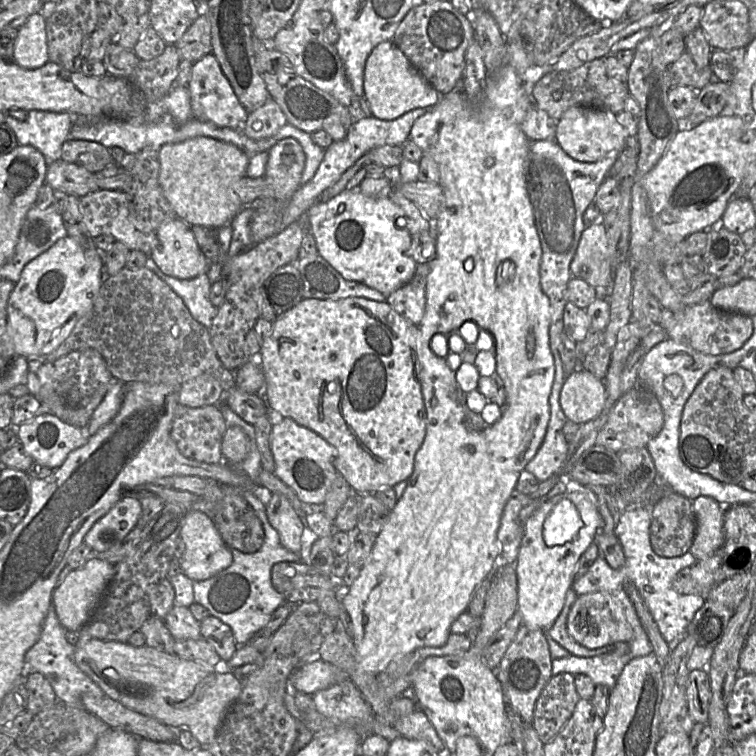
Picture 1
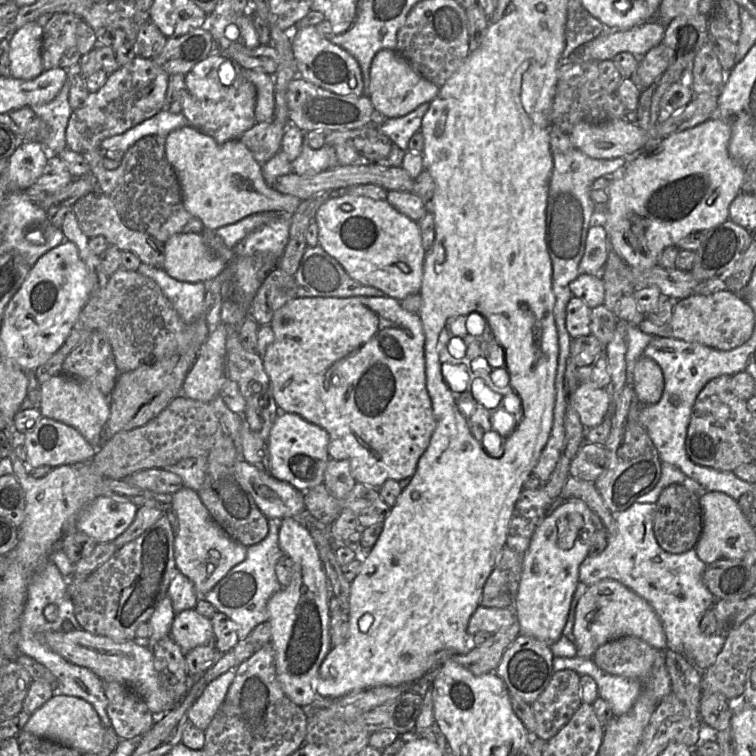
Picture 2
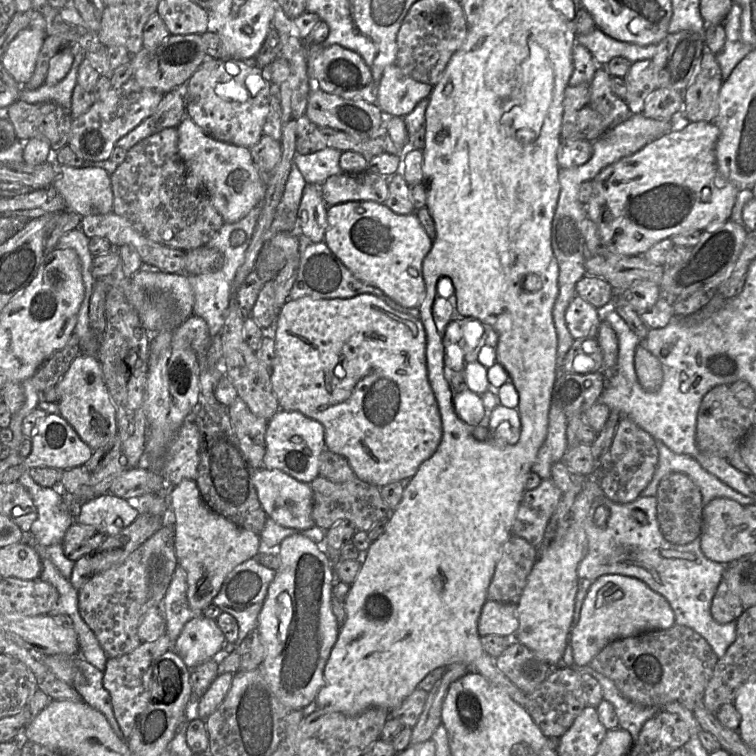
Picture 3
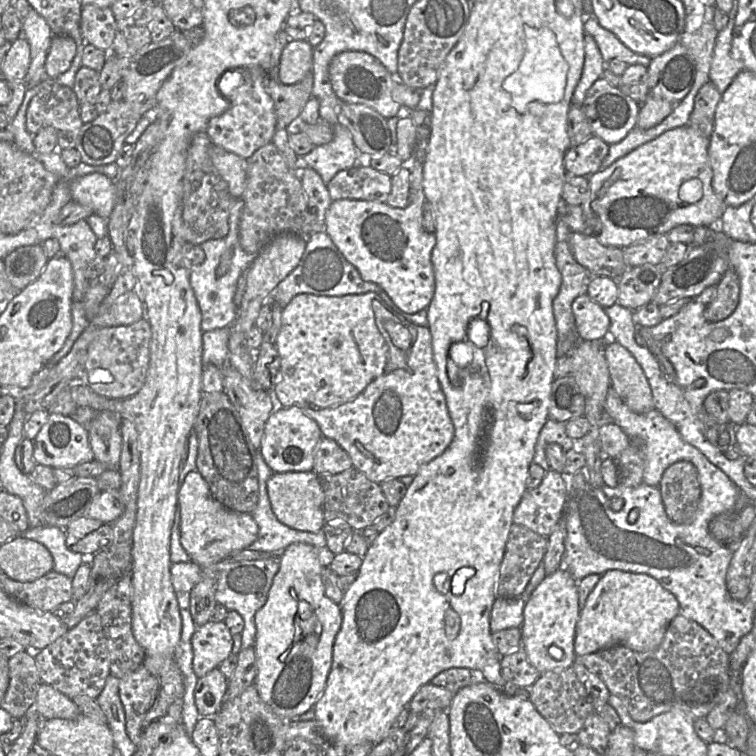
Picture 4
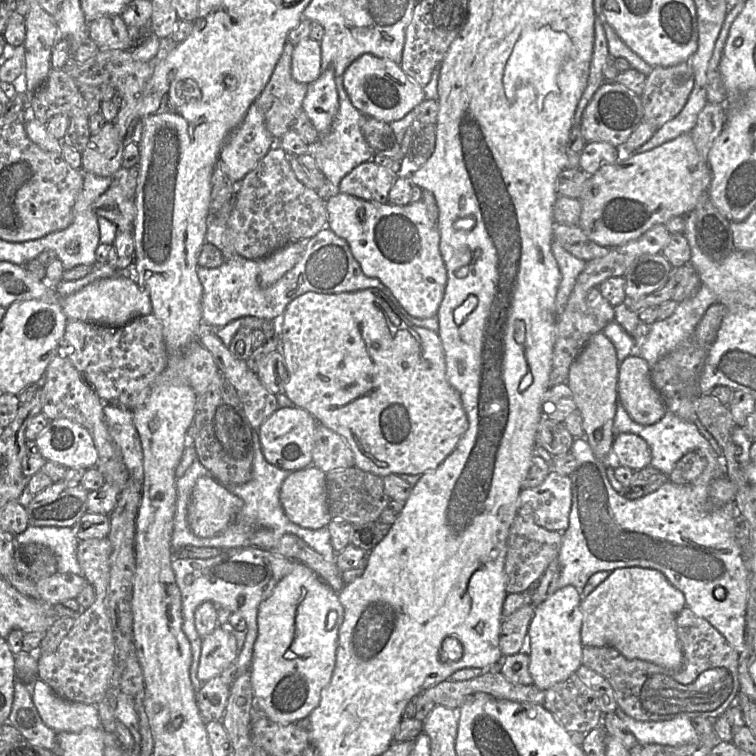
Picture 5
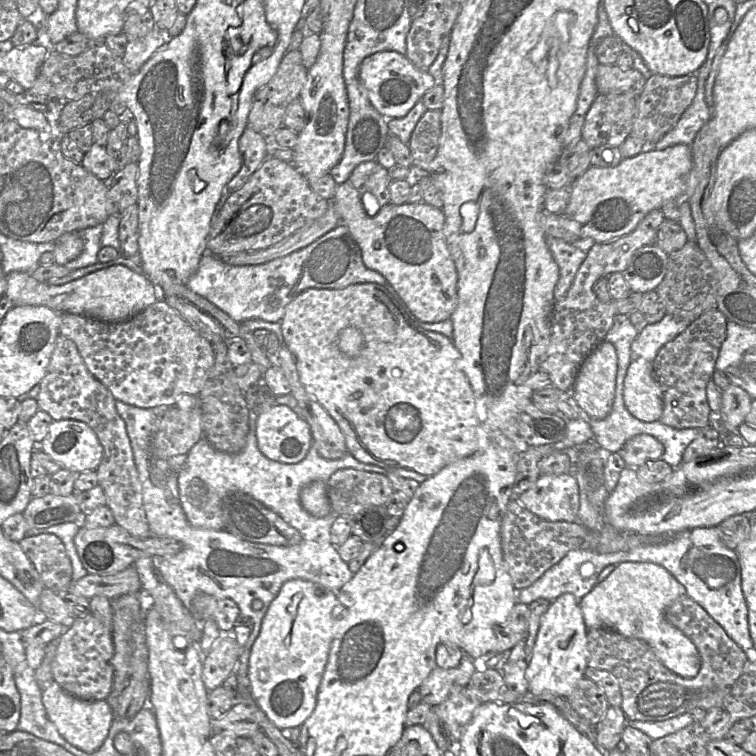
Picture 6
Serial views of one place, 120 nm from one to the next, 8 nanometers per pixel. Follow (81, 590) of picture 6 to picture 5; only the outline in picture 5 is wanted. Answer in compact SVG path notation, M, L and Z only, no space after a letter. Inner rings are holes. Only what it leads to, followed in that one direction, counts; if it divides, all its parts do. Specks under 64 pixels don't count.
M56 572L55 574L36 581L40 596L50 605L76 598L88 581L82 575Z

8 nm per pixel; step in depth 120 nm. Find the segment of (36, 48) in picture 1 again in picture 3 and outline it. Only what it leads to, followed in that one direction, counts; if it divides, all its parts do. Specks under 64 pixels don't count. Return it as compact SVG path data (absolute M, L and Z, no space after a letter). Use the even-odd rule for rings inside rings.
M27 27L16 35L2 56L2 64L22 88L34 73L45 36L44 30Z

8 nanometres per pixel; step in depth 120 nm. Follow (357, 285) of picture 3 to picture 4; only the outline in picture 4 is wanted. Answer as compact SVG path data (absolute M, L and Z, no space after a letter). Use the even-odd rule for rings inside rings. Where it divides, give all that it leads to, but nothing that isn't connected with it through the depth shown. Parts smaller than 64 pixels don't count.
M321 230L306 238L305 250L298 265L277 285L268 302L271 304L274 302L284 308L293 297L302 293L318 296L344 296L367 292L379 294L391 308L401 313L389 294L378 284L364 281L356 267L346 260L329 235Z

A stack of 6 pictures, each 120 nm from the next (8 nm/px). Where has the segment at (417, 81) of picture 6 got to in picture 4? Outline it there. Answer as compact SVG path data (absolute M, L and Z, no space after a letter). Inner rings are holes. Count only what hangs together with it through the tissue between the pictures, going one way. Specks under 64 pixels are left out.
M360 51L337 54L329 65L329 78L336 96L343 102L360 103L375 109L385 119L396 116L402 106L393 100L392 91L399 79L374 56Z

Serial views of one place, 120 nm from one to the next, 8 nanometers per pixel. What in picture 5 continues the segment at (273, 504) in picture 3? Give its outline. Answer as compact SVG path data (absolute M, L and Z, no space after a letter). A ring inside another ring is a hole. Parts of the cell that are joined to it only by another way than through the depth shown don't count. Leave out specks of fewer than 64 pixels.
M316 466L290 472L281 485L280 502L288 519L303 528L320 529L332 520L326 474Z

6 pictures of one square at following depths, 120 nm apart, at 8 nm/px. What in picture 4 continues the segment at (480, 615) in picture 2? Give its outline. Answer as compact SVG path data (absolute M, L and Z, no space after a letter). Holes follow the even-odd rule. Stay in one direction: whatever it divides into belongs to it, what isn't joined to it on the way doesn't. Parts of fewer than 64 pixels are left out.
M522 597L499 598L492 605L489 626L492 633L520 628L523 623L523 609L526 601Z

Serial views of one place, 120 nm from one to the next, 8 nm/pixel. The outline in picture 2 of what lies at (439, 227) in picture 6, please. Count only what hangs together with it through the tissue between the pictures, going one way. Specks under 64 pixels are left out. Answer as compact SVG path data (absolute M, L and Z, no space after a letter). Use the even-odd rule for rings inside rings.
M351 194L333 197L319 208L315 221L319 245L342 265L351 278L397 301L420 292L426 250L422 246L418 223L399 213L386 200Z

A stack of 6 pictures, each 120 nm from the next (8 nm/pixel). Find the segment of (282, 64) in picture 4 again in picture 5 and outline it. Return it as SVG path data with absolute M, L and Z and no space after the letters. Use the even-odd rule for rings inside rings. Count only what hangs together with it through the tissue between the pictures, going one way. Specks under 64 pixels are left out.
M306 38L294 46L291 60L291 75L300 82L310 84L322 72L320 42Z

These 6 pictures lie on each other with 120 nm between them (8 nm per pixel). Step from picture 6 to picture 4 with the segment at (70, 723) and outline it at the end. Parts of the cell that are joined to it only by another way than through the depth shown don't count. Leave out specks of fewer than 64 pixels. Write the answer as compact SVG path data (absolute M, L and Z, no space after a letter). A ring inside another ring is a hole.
M43 682L38 688L35 707L43 719L75 719L81 714L71 698Z

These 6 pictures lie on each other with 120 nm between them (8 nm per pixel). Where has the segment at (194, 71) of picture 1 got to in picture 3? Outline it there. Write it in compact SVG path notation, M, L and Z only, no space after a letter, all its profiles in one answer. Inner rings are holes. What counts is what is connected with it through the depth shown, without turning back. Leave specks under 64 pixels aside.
M206 57L187 83L180 87L183 88L186 116L214 139L250 149L263 135L263 126L270 108L271 81L265 80L255 71L250 72L246 78L258 75L261 82L259 91L254 95L248 91L249 97L243 102L223 99L215 90L217 84L229 82L233 78L233 75L226 70L226 63L227 59Z

